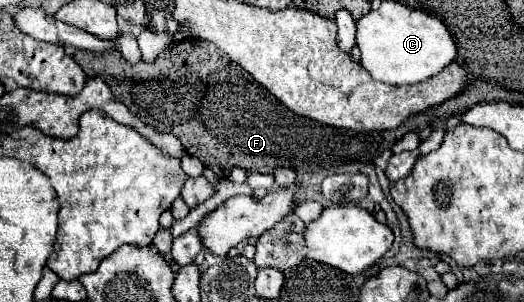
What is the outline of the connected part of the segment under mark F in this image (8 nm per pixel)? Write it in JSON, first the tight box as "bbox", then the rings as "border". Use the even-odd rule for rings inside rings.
{"bbox":[74,38,406,178],"border":[[[186,38],[166,48],[152,66],[130,66],[116,50],[112,54],[78,50],[74,60],[88,78],[98,76],[106,80],[114,96],[140,120],[158,132],[174,134],[186,154],[196,156],[218,178],[226,178],[234,166],[270,174],[278,166],[296,172],[314,172],[344,162],[372,162],[406,130],[400,126],[398,130],[358,134],[300,118],[226,54],[216,50],[216,46],[196,38]]]}

